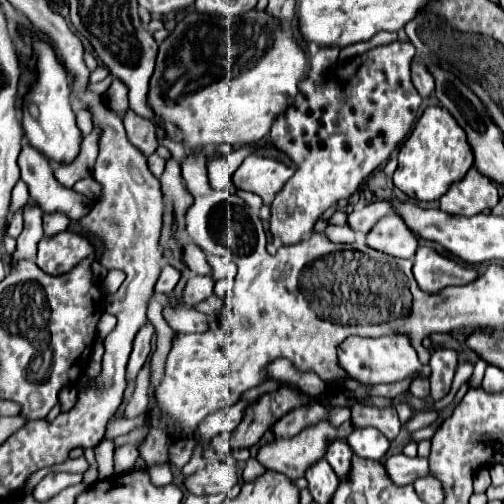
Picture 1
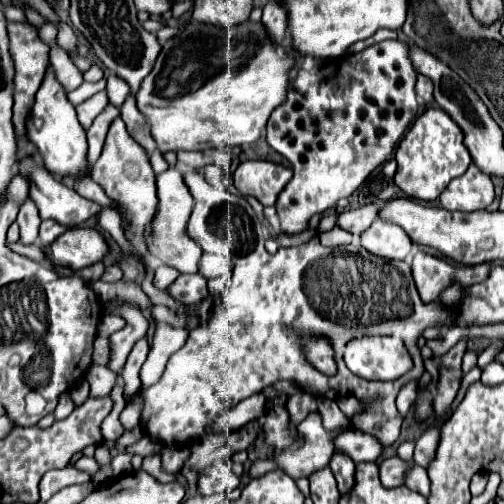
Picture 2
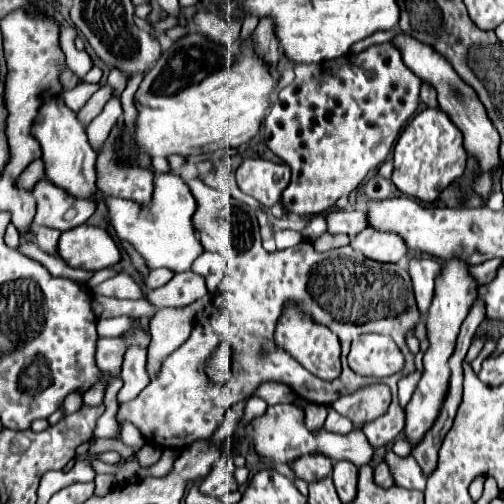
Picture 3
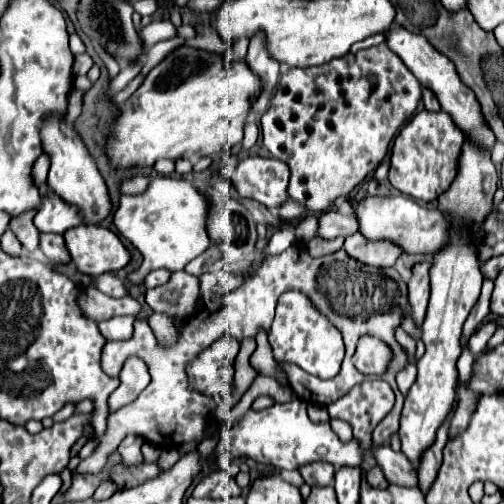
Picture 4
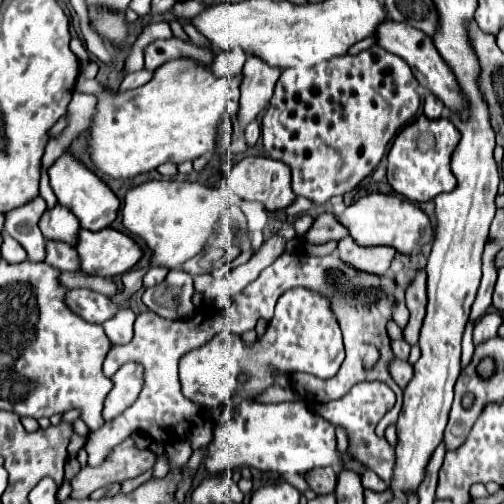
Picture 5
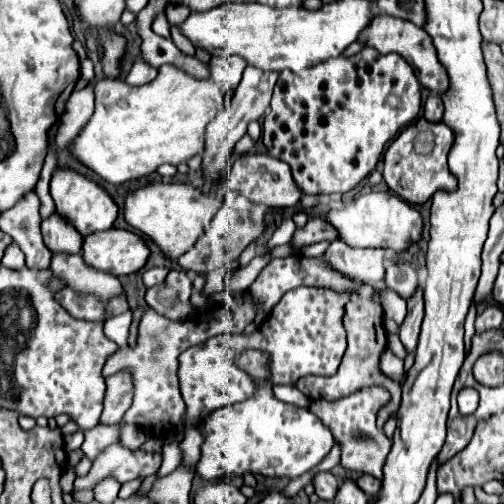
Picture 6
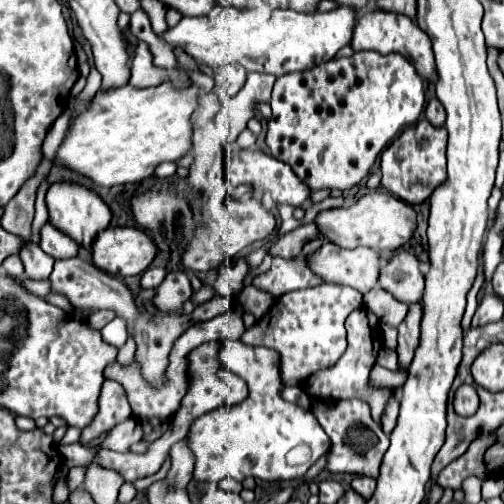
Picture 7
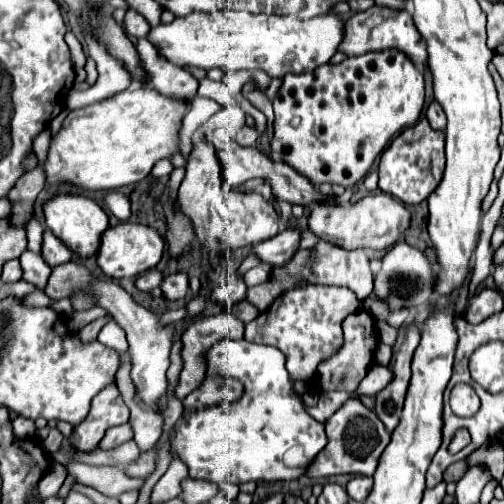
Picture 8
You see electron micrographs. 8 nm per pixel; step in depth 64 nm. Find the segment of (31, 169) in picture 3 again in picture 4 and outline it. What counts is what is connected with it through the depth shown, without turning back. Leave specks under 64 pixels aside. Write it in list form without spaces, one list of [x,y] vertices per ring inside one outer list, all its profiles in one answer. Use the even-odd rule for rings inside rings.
[[[42,154],[40,160],[36,160],[36,166],[34,166],[34,180],[36,180],[36,186],[40,186],[42,182],[46,182],[46,174],[48,174],[48,168],[50,168],[50,156],[48,154]]]

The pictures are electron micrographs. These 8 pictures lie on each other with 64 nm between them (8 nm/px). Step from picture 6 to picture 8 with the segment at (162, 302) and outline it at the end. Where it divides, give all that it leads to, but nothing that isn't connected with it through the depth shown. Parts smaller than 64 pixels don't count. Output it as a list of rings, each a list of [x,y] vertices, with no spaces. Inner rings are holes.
[[[184,272],[170,274],[162,282],[162,292],[164,292],[164,298],[168,298],[168,300],[180,300],[188,294],[188,290],[190,290],[188,288],[188,276]]]

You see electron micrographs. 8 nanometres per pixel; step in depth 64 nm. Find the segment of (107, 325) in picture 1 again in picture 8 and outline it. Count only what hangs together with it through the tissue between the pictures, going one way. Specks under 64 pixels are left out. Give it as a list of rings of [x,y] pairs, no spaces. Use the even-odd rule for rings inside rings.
[[[106,322],[98,334],[98,340],[100,344],[116,350],[116,352],[124,352],[128,348],[128,342],[126,342],[126,336],[124,336],[124,330],[114,322]]]

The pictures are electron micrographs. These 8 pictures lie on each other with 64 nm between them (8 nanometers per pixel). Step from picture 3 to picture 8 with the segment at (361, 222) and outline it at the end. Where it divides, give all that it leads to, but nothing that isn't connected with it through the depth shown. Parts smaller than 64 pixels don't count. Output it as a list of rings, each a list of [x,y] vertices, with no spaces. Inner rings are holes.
[[[282,230],[276,236],[262,240],[260,244],[254,244],[250,252],[262,264],[282,266],[284,262],[288,262],[294,256],[294,252],[298,250],[298,242],[300,242],[298,230]]]

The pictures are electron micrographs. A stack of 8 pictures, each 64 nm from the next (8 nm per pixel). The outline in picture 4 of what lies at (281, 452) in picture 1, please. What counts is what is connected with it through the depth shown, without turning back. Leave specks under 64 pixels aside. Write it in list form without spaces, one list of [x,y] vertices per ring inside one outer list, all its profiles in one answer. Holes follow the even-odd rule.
[[[308,404],[307,407],[308,416],[310,416],[312,422],[326,422],[330,419],[326,406],[320,404]],[[306,464],[304,468],[300,468],[300,474],[304,476],[308,486],[332,486],[334,482],[334,468],[332,464]]]

